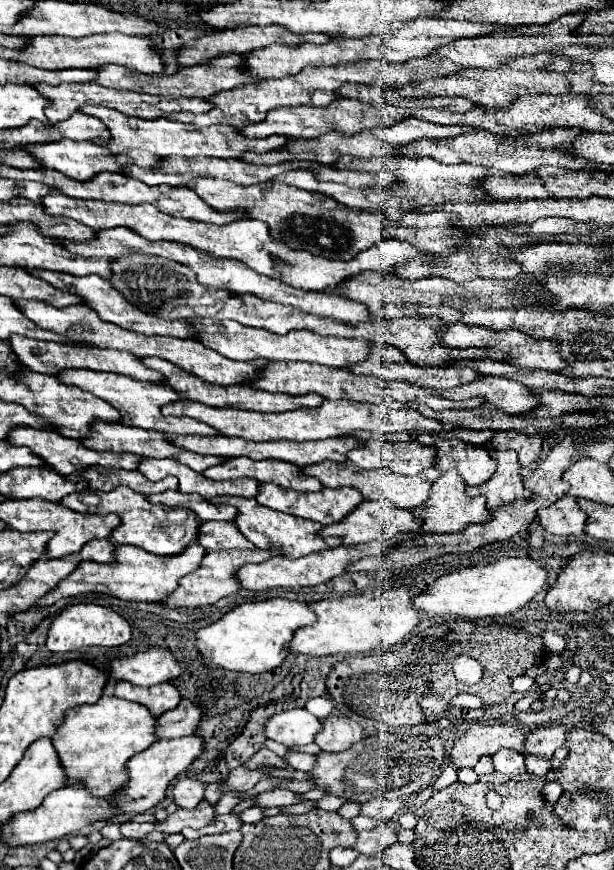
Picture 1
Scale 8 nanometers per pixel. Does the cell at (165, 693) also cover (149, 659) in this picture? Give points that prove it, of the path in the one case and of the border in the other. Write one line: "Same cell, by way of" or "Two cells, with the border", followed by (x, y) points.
Two cells, with the border (116, 681), (128, 680), (128, 682), (131, 682), (136, 686), (148, 688), (166, 682), (176, 682)

